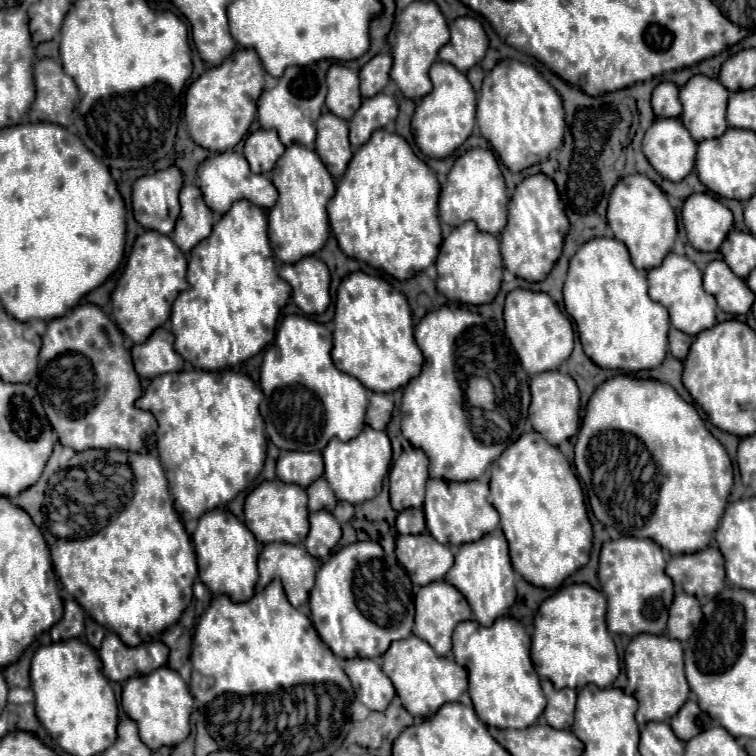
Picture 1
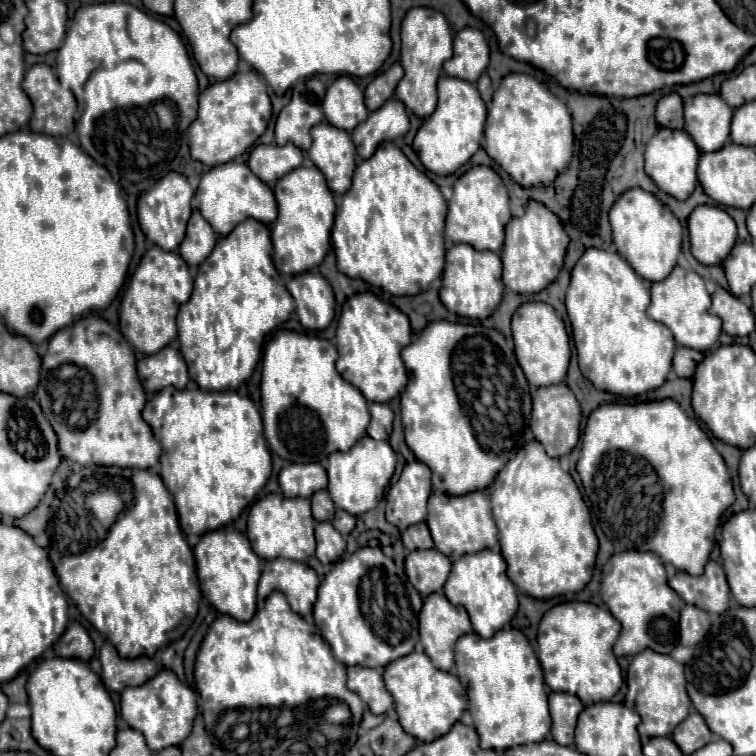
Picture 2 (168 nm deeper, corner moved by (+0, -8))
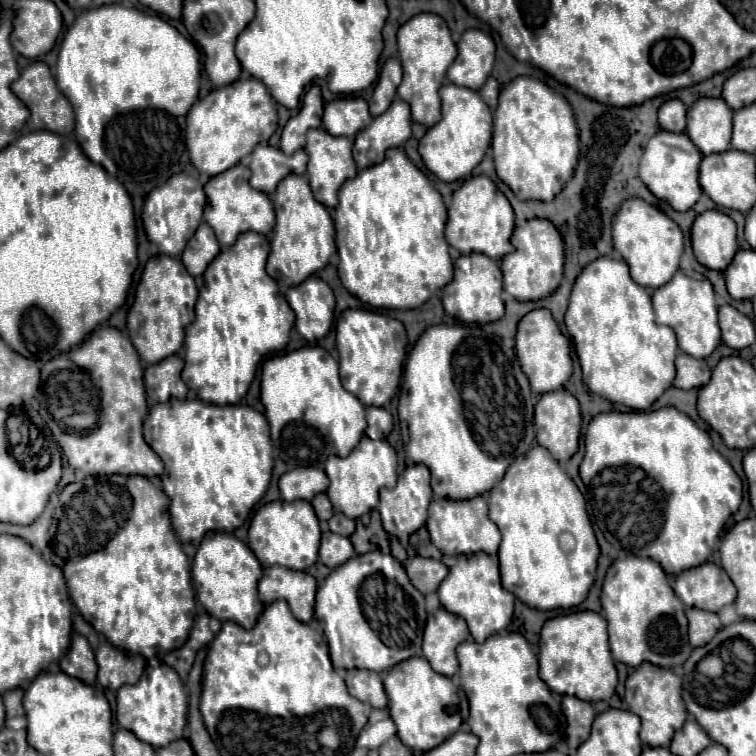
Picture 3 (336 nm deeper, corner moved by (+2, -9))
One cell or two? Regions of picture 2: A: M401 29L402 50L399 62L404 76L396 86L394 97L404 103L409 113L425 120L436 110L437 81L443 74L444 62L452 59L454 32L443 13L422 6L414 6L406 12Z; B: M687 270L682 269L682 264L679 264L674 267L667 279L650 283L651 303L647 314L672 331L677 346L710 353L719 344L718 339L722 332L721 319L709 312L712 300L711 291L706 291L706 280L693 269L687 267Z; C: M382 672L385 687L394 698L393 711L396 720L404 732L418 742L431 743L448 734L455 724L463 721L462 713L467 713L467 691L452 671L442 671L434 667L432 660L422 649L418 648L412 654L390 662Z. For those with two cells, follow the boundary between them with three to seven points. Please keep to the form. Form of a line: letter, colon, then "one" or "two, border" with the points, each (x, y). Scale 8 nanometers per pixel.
A: one
B: one
C: one

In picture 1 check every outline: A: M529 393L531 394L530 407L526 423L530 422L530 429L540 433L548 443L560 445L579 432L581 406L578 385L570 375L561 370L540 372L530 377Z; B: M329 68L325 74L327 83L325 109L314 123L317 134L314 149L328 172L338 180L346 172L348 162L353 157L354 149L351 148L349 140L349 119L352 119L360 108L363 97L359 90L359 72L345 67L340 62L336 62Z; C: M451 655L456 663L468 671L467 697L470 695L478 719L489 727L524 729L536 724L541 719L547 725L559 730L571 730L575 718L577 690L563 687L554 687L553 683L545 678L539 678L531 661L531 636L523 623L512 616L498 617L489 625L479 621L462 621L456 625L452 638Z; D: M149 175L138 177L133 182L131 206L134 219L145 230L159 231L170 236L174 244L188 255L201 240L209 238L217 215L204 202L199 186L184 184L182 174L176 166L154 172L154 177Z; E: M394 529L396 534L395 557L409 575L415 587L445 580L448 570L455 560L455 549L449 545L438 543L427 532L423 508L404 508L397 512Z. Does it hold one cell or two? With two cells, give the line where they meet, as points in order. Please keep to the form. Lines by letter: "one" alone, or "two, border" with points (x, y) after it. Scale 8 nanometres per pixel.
A: one
B: two, border (325, 109), (337, 116), (348, 122)
C: two, border (541, 678), (539, 683), (546, 699), (542, 718)
D: two, border (185, 184), (179, 190), (178, 204), (180, 210), (170, 235)
E: two, border (426, 532), (412, 533), (398, 535)

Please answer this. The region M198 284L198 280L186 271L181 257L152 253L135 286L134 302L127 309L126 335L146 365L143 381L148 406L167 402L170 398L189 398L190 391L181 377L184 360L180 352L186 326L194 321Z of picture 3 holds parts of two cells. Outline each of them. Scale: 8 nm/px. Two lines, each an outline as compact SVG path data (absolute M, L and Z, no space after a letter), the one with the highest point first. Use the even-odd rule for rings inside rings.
M151 254L142 270L140 282L135 286L134 302L127 309L126 318L126 335L145 365L180 354L186 326L194 321L198 284L198 280L186 271L181 257Z
M182 354L167 356L155 364L144 366L143 381L148 406L167 402L170 398L187 399L190 391L183 382Z

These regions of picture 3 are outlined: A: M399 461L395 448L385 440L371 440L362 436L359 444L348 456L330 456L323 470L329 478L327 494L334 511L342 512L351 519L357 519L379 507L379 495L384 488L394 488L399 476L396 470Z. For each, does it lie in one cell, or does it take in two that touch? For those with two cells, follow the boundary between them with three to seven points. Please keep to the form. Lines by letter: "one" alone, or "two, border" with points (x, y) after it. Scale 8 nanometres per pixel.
A: one

